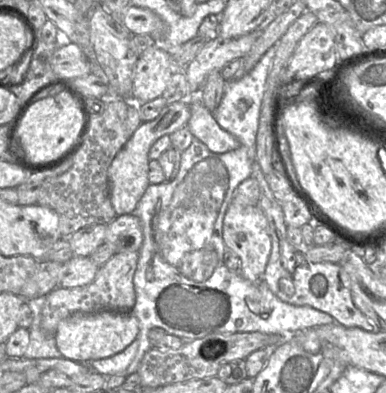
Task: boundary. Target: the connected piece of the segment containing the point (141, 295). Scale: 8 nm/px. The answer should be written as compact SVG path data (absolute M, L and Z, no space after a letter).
M276 44L269 48L258 63L239 79L226 82L224 94L218 107L212 112L219 126L234 135L239 147L225 153L211 152L208 147L194 137L191 145L181 153L180 168L172 181L150 184L132 212L138 217L143 232L143 242L133 276L136 303L131 313L139 322L139 346L125 377L137 372L145 353L152 348L148 331L154 327L164 329L168 334L184 341L203 338L212 333L233 334L238 332L261 332L275 334L284 331L301 331L312 327L331 324L331 315L310 306L295 306L281 301L263 282L254 285L239 273L229 270L224 264L226 245L223 241L223 221L233 193L238 185L251 176L256 162L256 134L259 112Z

